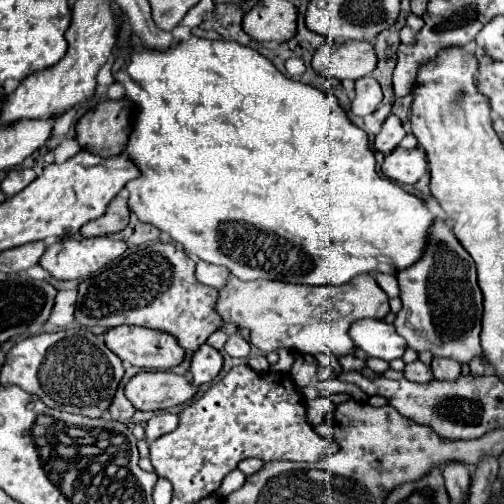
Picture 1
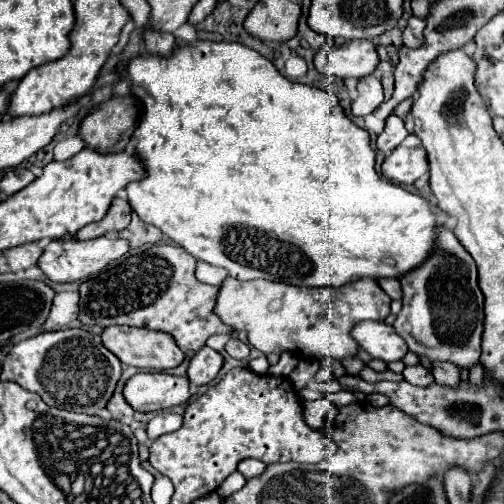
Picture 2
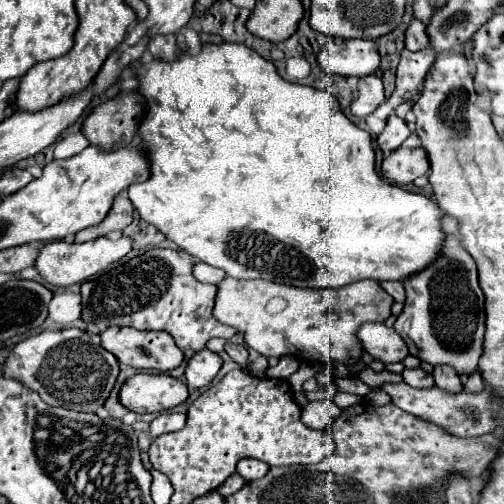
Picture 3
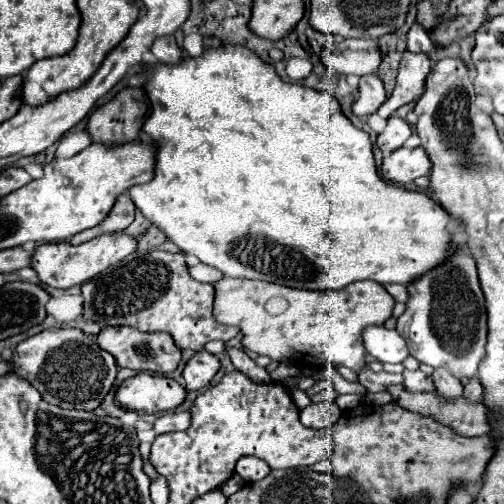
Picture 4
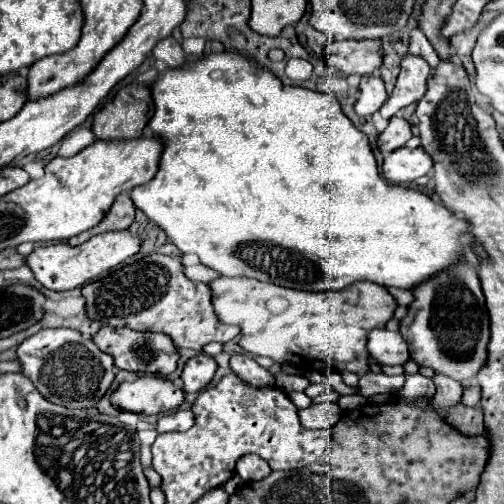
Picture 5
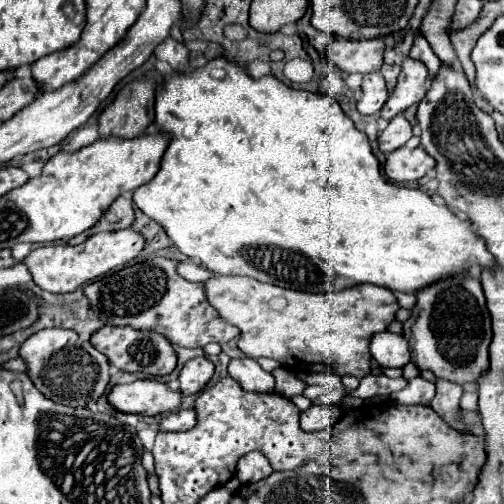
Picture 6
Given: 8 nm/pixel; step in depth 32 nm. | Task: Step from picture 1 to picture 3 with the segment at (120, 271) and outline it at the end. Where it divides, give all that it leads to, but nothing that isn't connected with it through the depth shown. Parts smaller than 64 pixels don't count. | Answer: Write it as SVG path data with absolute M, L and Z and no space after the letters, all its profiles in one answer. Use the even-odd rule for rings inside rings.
M150 248L142 256L134 256L118 266L108 268L106 272L82 282L82 320L84 322L102 322L102 326L134 326L138 330L166 330L180 350L202 350L206 342L214 336L222 336L230 340L236 330L232 326L224 326L218 322L212 314L214 298L216 298L216 286L202 284L192 274L194 258L186 254L184 250L172 250L172 248Z

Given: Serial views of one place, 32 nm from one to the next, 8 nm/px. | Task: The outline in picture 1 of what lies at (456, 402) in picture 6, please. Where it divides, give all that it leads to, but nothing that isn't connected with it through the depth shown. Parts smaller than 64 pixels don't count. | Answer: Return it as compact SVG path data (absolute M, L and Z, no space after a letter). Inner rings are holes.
M432 358L432 372L434 372L434 378L452 380L462 370L460 370L460 364L456 360L452 360L452 358Z

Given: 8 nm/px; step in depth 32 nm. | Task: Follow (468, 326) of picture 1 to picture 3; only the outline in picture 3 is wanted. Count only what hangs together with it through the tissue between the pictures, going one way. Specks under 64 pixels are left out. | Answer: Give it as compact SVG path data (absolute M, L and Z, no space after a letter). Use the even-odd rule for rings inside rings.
M446 234L440 256L424 270L408 276L402 284L406 290L406 302L398 318L408 320L404 336L410 346L410 354L432 366L448 364L460 376L470 376L478 368L486 330L484 294L478 286L474 258L452 234Z

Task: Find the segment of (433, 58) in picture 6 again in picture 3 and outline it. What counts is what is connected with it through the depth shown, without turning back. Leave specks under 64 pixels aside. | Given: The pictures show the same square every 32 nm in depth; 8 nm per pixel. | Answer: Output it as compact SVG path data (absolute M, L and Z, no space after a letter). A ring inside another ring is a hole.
M412 18L410 26L408 26L408 30L406 30L406 40L404 40L404 44L406 44L408 50L422 50L422 48L428 46L426 26L424 26L420 20Z

